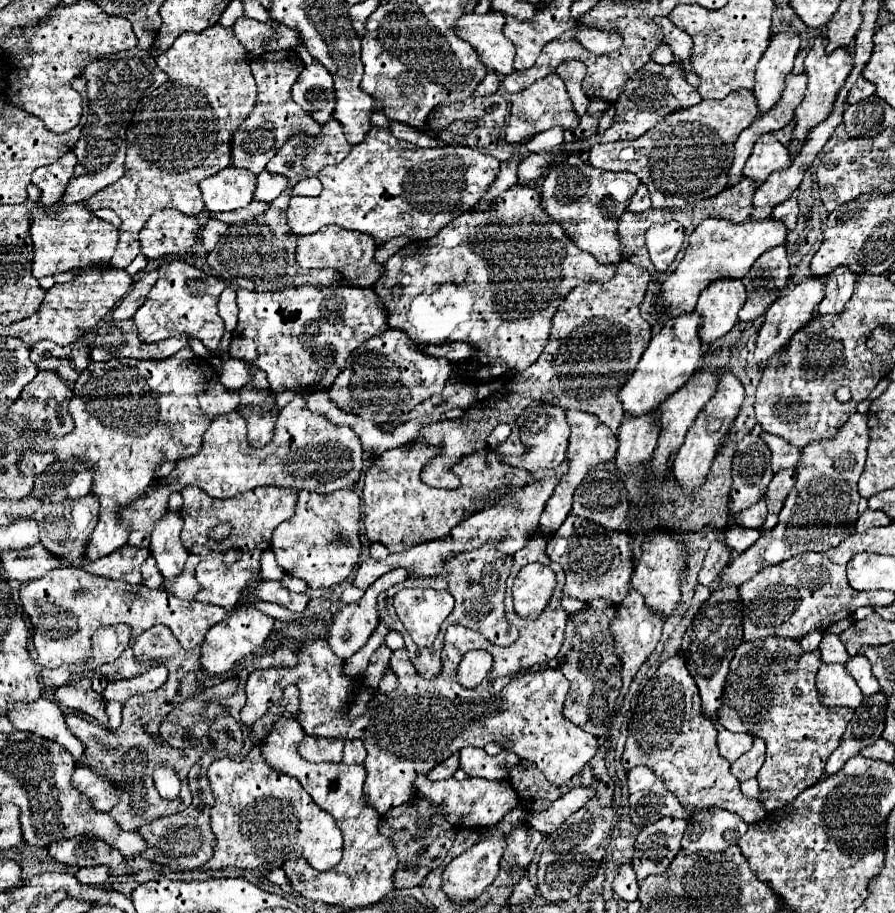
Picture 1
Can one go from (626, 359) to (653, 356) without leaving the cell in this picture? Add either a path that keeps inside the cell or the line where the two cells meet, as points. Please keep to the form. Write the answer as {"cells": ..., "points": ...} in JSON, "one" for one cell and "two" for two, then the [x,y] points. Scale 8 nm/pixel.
{"cells":"two","points":[[618,398],[622,385],[634,373],[638,361],[640,361],[644,351],[648,348],[653,333]]}

